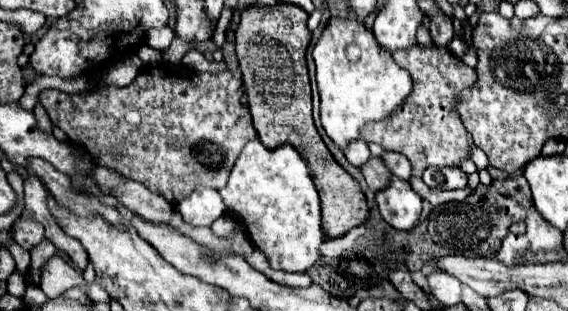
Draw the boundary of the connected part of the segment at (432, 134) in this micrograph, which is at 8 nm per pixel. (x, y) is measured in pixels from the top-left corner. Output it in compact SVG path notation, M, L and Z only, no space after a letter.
M416 44L408 50L396 50L396 54L392 56L398 66L410 72L414 82L412 94L406 98L404 106L396 110L396 114L384 118L384 122L370 122L368 126L364 126L364 134L360 134L360 138L364 142L376 142L384 150L402 152L412 164L412 176L408 180L412 190L433 206L442 206L453 201L462 202L472 194L470 188L458 190L426 188L427 185L422 181L422 170L426 170L428 166L454 166L470 158L470 148L474 146L472 136L464 130L452 106L456 102L458 92L476 82L476 70L466 66L448 48L436 46L436 44L432 46Z

